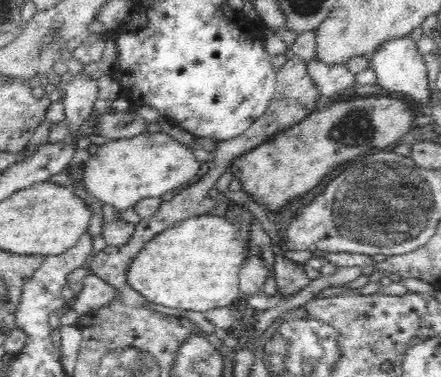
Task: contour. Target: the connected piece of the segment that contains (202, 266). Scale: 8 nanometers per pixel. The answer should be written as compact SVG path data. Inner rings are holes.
M189 216L149 239L127 265L125 281L149 302L203 312L241 299L239 273L247 257L243 236L221 216Z

